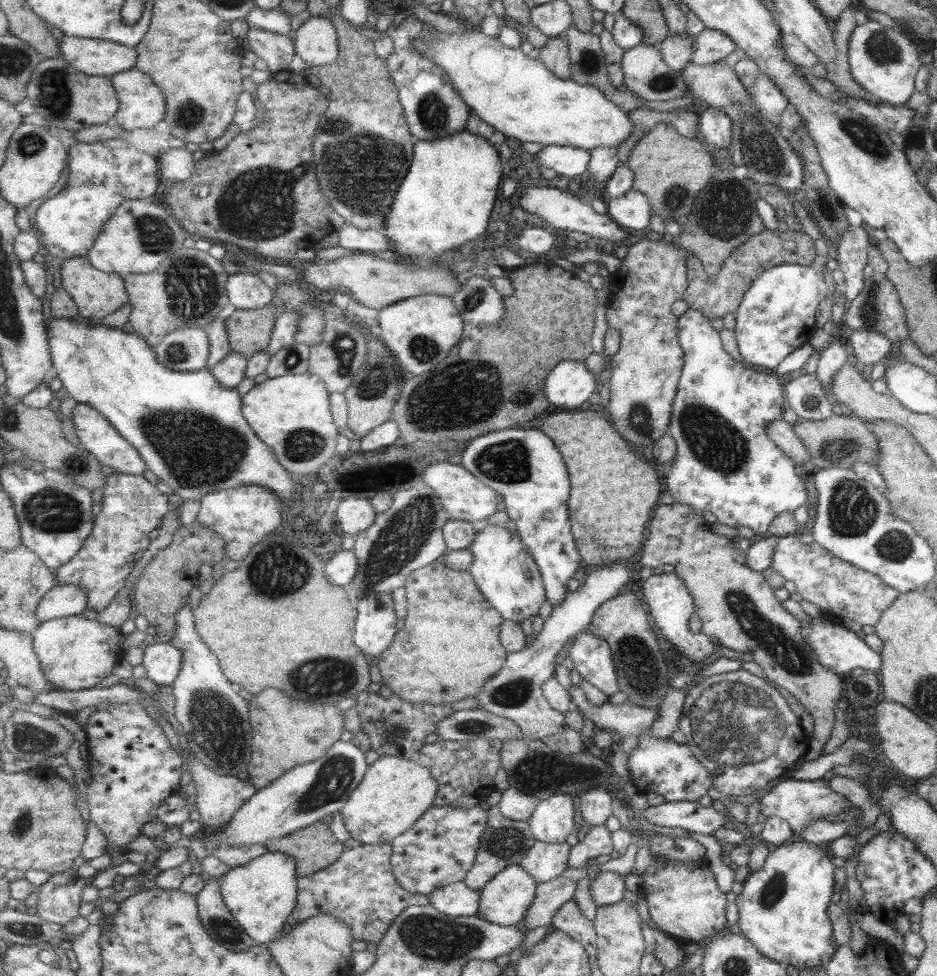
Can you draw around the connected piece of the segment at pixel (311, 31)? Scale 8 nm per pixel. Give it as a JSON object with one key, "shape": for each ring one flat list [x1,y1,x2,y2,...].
{"shape":[[312,16,296,31,296,52,307,65,324,66,335,63,340,56,338,29,327,16]]}

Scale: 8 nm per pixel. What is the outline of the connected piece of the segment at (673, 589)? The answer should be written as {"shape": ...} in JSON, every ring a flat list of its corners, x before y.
{"shape":[[663,572,661,574,651,575,643,582,643,594,645,604,651,614,651,619,655,625,669,641,671,647,676,650,677,654,685,656,689,662,701,662,703,658,707,658,713,652,713,644,709,642,709,638,705,634,691,634,689,630,689,618,694,610,694,602,691,602,691,593,685,580,679,578,677,574]]}

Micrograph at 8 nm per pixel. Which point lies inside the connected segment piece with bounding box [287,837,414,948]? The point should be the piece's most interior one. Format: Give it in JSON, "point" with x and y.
{"point":[360,888]}

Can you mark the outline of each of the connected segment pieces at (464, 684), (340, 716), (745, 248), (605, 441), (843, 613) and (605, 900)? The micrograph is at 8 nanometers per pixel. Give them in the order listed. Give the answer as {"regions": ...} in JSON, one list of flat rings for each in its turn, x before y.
{"regions":[[[447,553,433,564,415,570,407,579,405,628,399,630,394,642,387,651,381,653,381,660,377,662,382,683,411,704,421,702,446,706,465,698,477,699,485,684,499,675,509,654,500,639,503,615,487,600,471,572,449,568,445,555]],[[265,688,249,700,249,716,253,726,253,757,246,768,251,784,269,786,285,772,307,764,327,754,345,730,345,711,336,704,321,704,295,700,277,688]],[[766,227,757,235,751,236,744,243,735,247,734,250,735,252,731,252,725,262,721,264,719,272,715,274,713,280,706,278,699,260,691,252,687,254,689,286,682,299,689,304,689,308,701,312,704,317,709,319,721,318,727,313,735,312,739,303,742,302,742,295,760,272,781,264,809,266,816,256,813,241,809,235,803,233,803,230,789,229,782,233,778,229,771,231]],[[599,412,553,414,543,422,541,430,559,444,567,468,571,468,571,529,583,560,597,568,597,564,602,566,635,556,648,538,645,532,661,498,657,470,639,458]],[[798,533,779,537,771,554,771,567,778,572,784,580,789,580,795,585,795,592,802,599,809,601,809,604,820,608,826,617,840,621,843,618,853,620,861,626,873,626,879,619,881,611,885,610,899,593,887,584,885,584,878,576,871,574,847,561,839,559,839,557,829,554,827,549,822,548,819,544,811,542,803,544,798,538]],[[599,872,591,882,590,893,597,908,618,904,626,896,624,877,617,872]]]}

